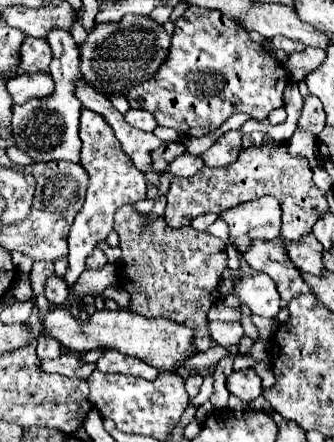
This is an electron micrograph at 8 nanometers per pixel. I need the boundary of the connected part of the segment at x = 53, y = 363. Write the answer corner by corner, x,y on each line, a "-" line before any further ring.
62,354
56,360
40,360
40,370
46,374
62,374
70,378
88,378
92,370
96,370
96,364
84,364
78,354

